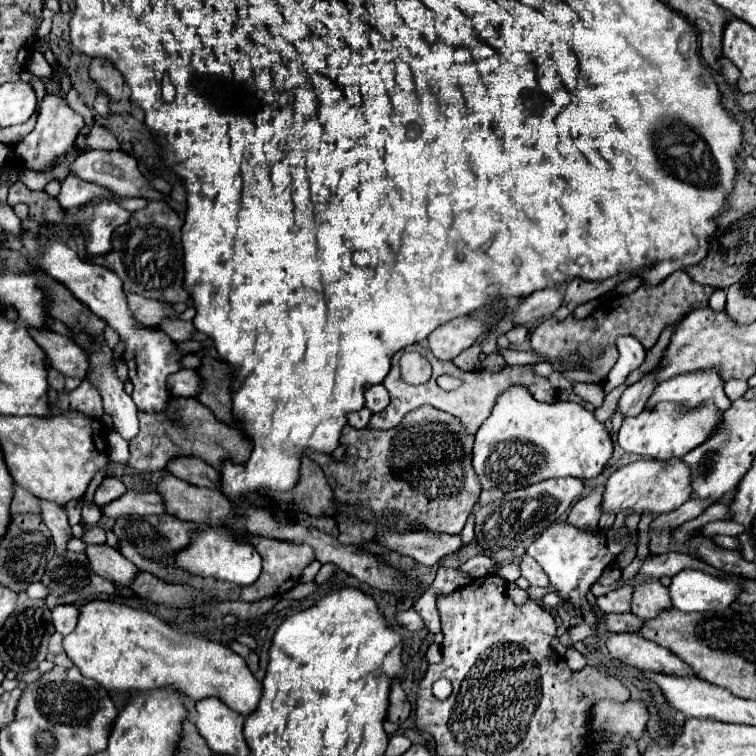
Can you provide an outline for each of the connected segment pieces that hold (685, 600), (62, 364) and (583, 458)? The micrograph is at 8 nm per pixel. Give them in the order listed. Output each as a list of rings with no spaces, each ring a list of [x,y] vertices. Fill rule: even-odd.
[[[682,569],[668,585],[678,611],[724,611],[740,593],[734,581],[722,581],[698,569]]]
[[[30,327],[32,339],[36,339],[38,345],[42,345],[46,359],[52,363],[54,369],[58,369],[66,377],[80,377],[86,375],[86,353],[68,337],[52,333],[48,329],[34,329]]]
[[[510,387],[504,391],[490,417],[480,425],[474,435],[472,447],[472,467],[482,487],[508,487],[510,475],[514,471],[514,489],[518,479],[516,467],[506,467],[510,457],[512,443],[524,443],[536,447],[544,455],[544,463],[536,465],[530,473],[526,473],[526,483],[538,483],[550,477],[578,477],[578,479],[594,479],[604,471],[606,461],[612,457],[612,439],[602,423],[594,419],[590,411],[572,401],[558,403],[540,403],[536,401],[524,387]],[[494,451],[500,451],[500,461],[490,463]],[[510,471],[510,473],[508,473]]]

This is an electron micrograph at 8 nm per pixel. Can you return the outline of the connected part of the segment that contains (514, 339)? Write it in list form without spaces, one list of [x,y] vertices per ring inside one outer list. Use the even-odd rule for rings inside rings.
[[[512,327],[512,329],[506,333],[506,337],[508,337],[510,345],[516,347],[516,345],[524,343],[524,339],[528,337],[528,329],[526,329],[526,327]]]

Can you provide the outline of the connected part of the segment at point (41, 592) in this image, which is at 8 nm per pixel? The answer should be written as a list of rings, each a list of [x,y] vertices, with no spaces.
[[[35,582],[30,583],[26,589],[26,593],[30,598],[45,599],[49,594],[49,590],[41,582]]]

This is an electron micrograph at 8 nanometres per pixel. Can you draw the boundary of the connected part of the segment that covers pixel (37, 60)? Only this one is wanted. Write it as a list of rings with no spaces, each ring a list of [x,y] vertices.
[[[32,57],[32,59],[28,59],[26,69],[30,73],[34,73],[36,77],[50,77],[52,75],[52,67],[48,65],[48,61],[44,57]]]

